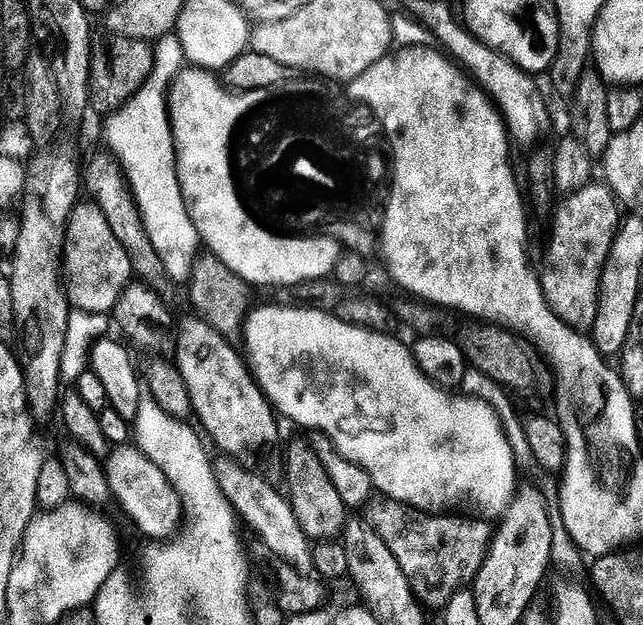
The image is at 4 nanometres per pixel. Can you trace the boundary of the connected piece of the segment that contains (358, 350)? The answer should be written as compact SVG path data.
M300 306L304 308L258 308L253 307L248 313L248 319L244 324L243 347L248 347L246 360L250 365L250 371L260 386L269 404L281 417L293 420L296 424L301 424L304 428L317 428L324 436L332 439L332 444L341 452L349 465L357 464L360 468L368 471L368 476L372 479L372 484L377 488L381 497L389 500L397 500L399 504L409 504L420 512L430 512L433 514L444 514L449 510L475 510L485 517L503 517L511 506L513 497L517 493L518 481L516 475L518 469L511 452L507 436L503 432L494 409L486 401L477 399L469 394L453 394L449 389L440 388L433 380L428 380L426 374L417 366L416 359L413 358L409 345L399 344L396 340L391 340L391 335L382 332L371 332L365 328L355 328L352 324L347 324L345 320L340 320L330 312L321 310L316 306Z

